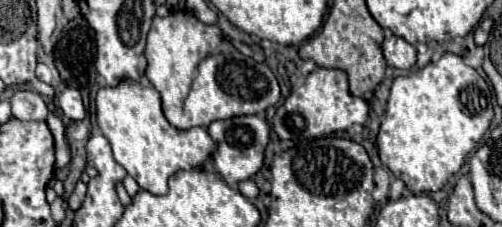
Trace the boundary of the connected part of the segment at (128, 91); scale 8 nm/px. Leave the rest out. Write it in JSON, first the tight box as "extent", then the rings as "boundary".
{"extent":[96,78,212,194],"boundary":[[[122,78],[118,86],[102,86],[96,94],[96,120],[108,138],[116,162],[152,194],[168,192],[168,178],[178,170],[208,166],[212,140],[200,126],[178,130],[162,114],[160,94],[154,86],[142,86],[132,78]]]}

